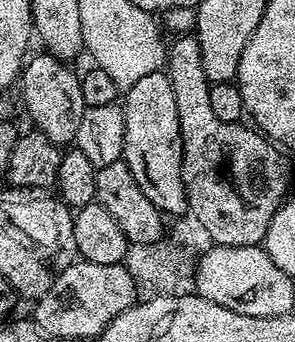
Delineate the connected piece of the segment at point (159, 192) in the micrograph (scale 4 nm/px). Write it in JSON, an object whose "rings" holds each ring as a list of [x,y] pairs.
{"rings":[[[161,71],[138,79],[138,83],[134,83],[134,87],[130,87],[123,94],[122,108],[126,119],[126,139],[122,159],[130,167],[138,187],[142,187],[146,199],[150,199],[150,203],[154,203],[154,207],[158,207],[161,213],[187,214],[189,208],[182,167],[182,135],[178,127],[178,107],[174,103],[174,87],[170,87],[167,72]]]}

